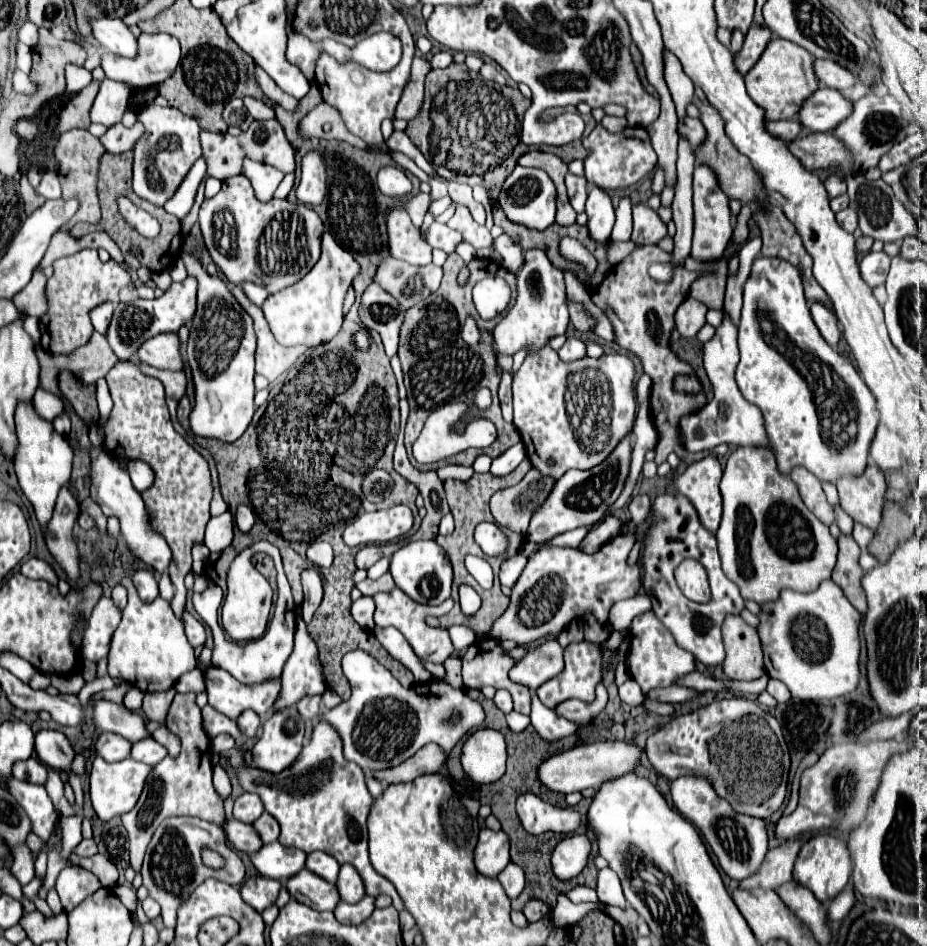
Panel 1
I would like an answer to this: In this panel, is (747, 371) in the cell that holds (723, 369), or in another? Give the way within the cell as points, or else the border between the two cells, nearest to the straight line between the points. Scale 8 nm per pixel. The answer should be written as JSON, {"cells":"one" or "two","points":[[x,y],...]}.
{"cells":"two","points":[[738,328],[739,363],[735,372],[735,380],[744,399],[753,403],[762,411],[768,439],[772,447]]}

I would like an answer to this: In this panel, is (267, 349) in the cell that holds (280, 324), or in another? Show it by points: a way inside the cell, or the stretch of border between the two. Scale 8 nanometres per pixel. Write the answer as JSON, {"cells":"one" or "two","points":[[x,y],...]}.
{"cells":"two","points":[[261,306],[262,311],[264,311],[265,320],[268,320],[269,323],[269,330],[272,330],[273,336],[278,343],[285,346],[301,345]]}

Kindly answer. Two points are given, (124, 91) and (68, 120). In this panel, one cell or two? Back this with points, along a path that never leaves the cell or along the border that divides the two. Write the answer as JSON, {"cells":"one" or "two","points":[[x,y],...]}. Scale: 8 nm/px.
{"cells":"two","points":[[91,123],[90,111],[92,110],[92,105],[96,100],[97,94],[99,93],[101,82]]}

